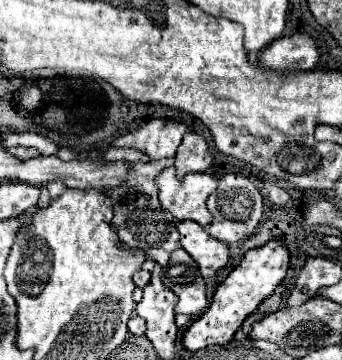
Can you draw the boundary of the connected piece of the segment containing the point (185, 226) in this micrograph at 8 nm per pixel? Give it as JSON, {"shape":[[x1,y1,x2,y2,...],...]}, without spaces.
{"shape":[[182,220,176,224,176,230,180,232,180,246,198,264,202,278,214,276,222,266,228,264,228,246,208,236,208,232,200,224]]}

